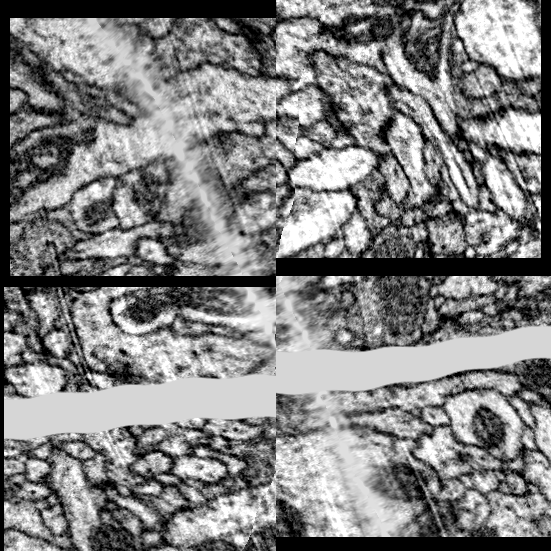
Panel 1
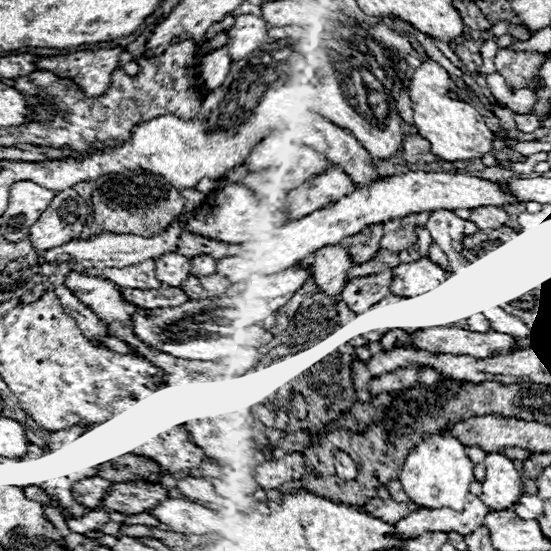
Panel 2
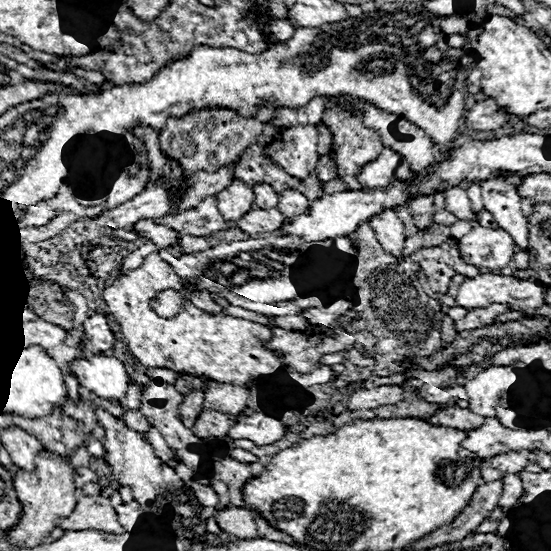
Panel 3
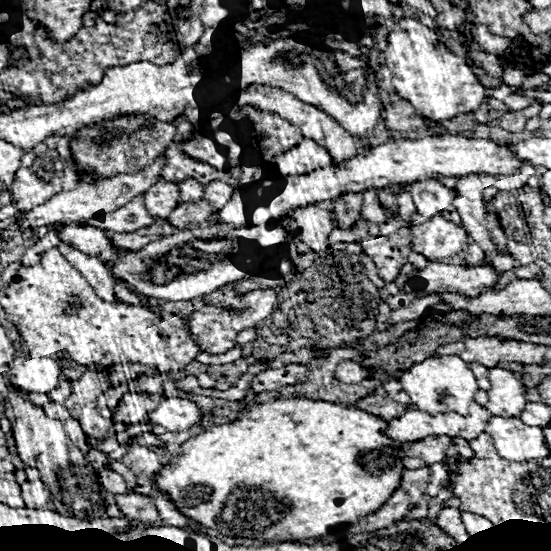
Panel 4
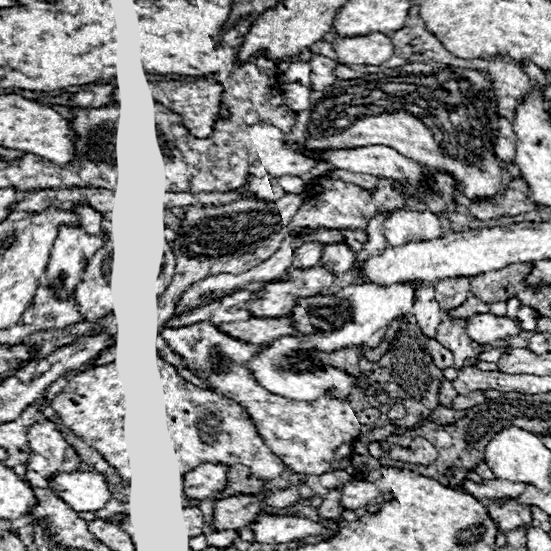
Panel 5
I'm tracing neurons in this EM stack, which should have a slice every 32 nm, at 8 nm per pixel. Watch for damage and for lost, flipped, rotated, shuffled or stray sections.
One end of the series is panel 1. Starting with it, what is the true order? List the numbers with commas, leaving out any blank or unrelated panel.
1, 3, 4, 2, 5

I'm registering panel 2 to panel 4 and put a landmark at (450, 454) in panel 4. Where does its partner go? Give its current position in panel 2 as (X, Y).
(446, 550)

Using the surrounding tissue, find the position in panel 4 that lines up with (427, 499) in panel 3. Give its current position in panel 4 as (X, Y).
(345, 488)

